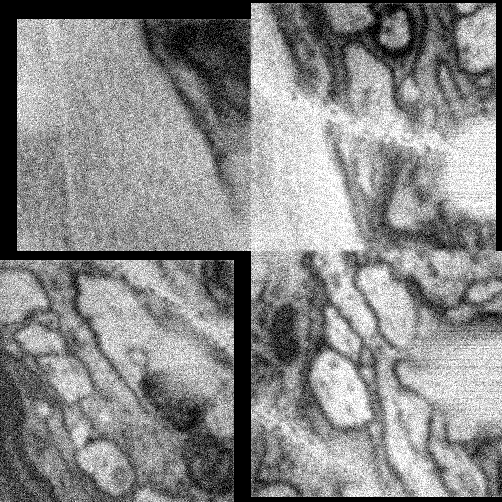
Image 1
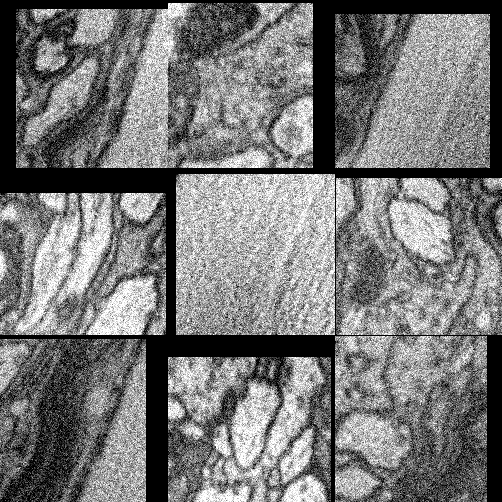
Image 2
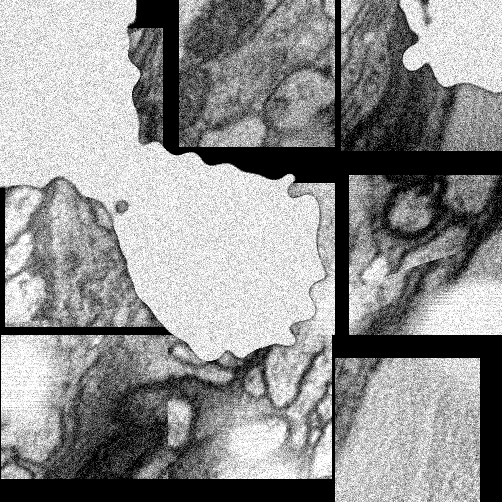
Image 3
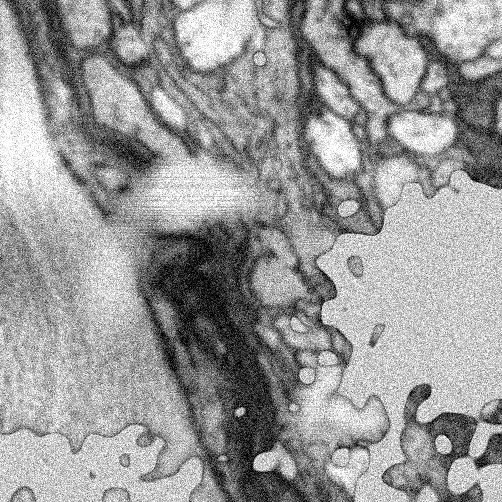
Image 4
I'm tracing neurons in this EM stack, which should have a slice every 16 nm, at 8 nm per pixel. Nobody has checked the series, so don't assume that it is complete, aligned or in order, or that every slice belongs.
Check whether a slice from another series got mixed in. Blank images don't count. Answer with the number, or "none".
none

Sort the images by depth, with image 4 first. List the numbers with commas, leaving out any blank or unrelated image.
4, 3, 1, 2

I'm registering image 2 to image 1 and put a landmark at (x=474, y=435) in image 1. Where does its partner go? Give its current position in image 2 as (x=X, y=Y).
(x=42, y=201)

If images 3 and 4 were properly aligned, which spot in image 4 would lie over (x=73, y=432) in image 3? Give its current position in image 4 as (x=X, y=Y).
(x=241, y=273)

